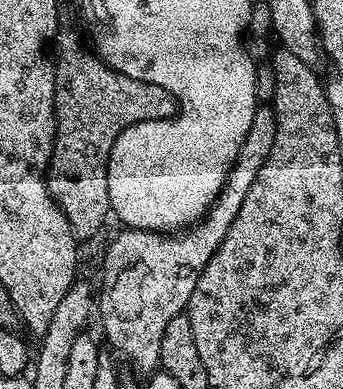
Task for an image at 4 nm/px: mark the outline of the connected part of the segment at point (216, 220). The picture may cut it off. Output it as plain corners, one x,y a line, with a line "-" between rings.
259,106
254,114
252,129
248,129
246,144
238,153
238,160
226,176
226,182
222,184
222,191
211,205
205,216
198,220
193,227
178,233
163,233
161,231
140,231
137,229
122,229
118,236
110,243
106,251
106,267
110,271
118,271
114,280
103,289
102,295
96,299
96,315
102,318
102,327
106,330
106,339
109,346
115,352
119,351
128,362
132,363
136,370
154,373
159,370
160,341
164,337
164,329
168,329
168,321
172,317
185,312
188,301
192,297
192,289
196,289
196,281
208,265
208,261
216,253
220,241
228,233
232,221
236,221
236,213
240,213
240,205
244,205
244,197
248,197
248,189
252,189
252,181
256,181
256,173
264,165
268,153
272,153
272,145
276,141
276,117
273,106

